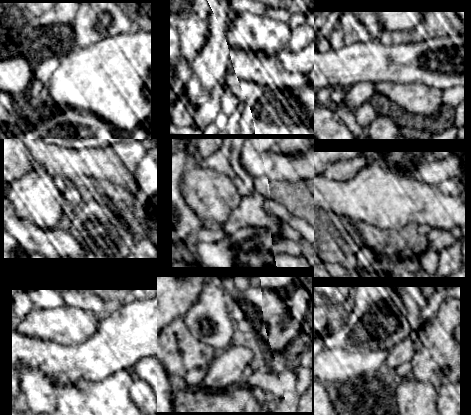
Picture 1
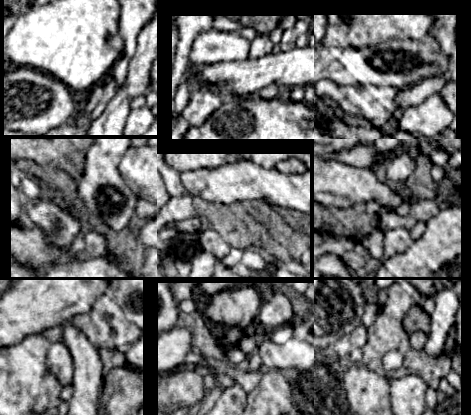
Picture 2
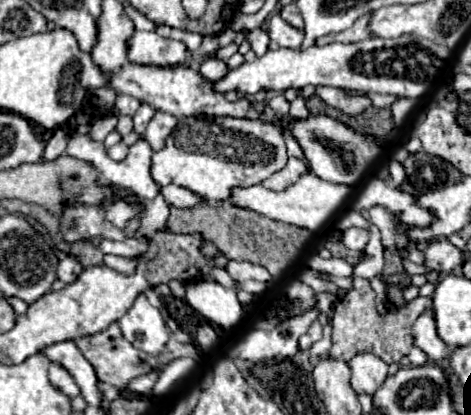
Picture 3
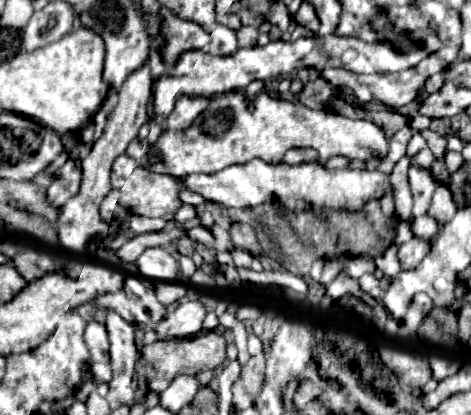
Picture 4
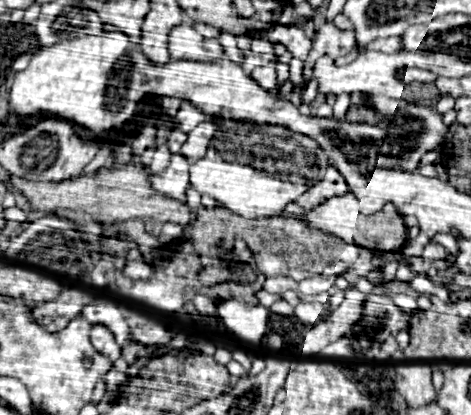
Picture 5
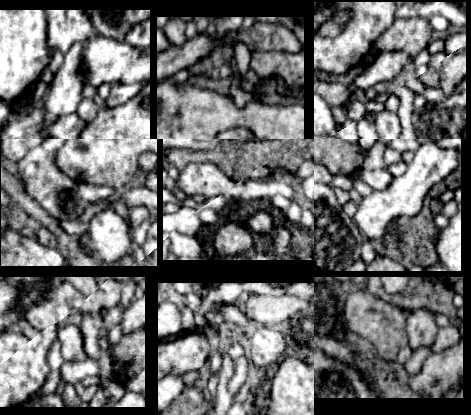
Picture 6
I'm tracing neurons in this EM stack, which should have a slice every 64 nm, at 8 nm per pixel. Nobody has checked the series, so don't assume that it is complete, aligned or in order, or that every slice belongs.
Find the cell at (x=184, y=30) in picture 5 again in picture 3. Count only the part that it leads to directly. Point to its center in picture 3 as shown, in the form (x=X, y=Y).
(x=149, y=49)

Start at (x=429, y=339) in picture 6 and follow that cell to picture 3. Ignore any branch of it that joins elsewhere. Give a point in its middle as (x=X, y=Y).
(x=368, y=375)

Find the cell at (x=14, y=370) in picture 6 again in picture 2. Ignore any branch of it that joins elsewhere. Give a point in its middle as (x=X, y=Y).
(x=12, y=385)

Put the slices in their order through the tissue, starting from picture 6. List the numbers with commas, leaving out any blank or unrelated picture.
6, 4, 2, 1, 3, 5

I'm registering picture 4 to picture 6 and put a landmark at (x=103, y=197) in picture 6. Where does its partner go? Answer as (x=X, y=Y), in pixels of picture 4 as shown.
(x=151, y=228)

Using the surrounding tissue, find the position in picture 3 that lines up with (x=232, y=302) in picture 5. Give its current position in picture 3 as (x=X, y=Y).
(x=204, y=286)

